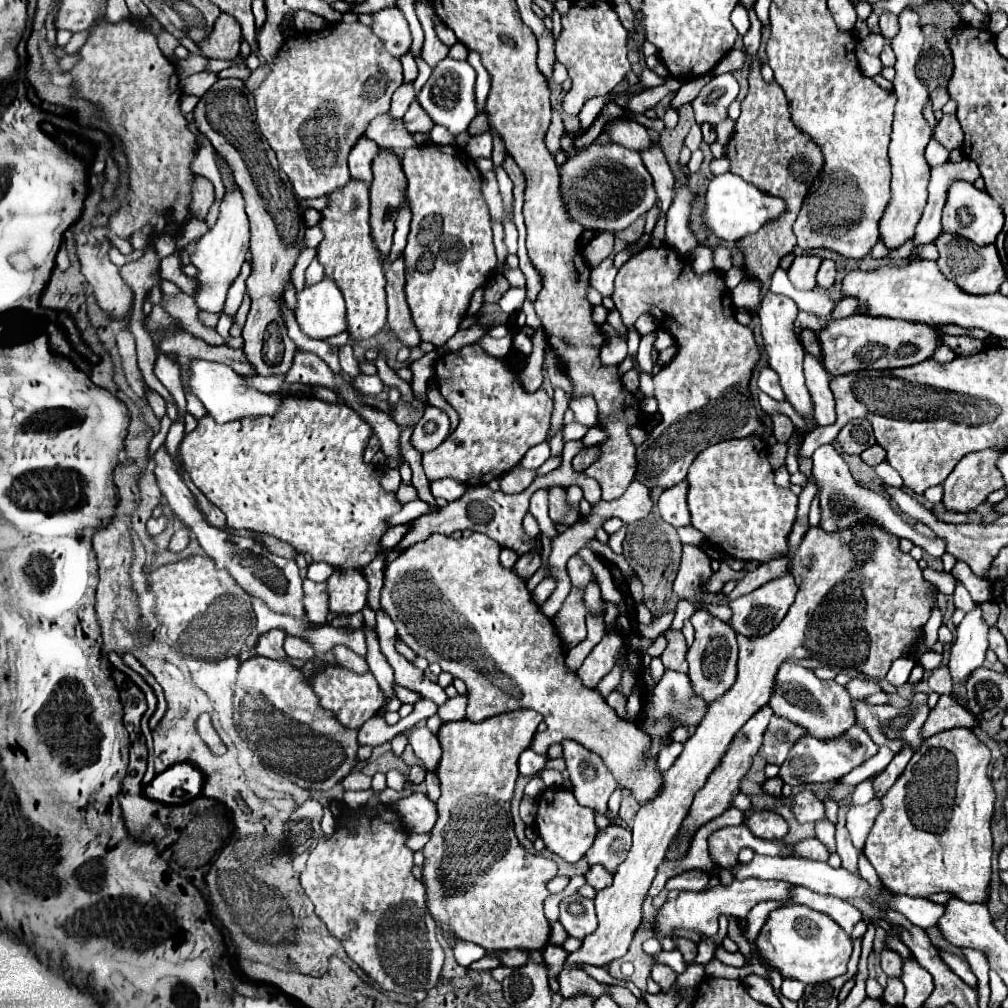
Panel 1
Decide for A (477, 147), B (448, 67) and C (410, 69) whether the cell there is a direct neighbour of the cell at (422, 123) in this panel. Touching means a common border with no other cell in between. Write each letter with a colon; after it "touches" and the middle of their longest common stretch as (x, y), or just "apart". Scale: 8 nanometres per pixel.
A: apart
B: touches (425, 111)
C: apart

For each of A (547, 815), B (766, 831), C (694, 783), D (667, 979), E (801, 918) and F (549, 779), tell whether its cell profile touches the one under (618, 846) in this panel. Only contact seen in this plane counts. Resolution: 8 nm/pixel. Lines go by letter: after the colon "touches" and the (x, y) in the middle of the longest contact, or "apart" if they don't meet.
A: touches (592, 843)
B: apart
C: touches (627, 852)
D: apart
E: apart
F: apart

